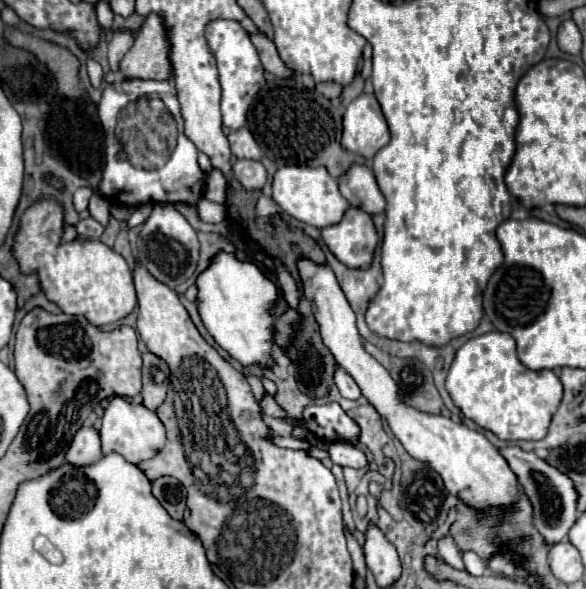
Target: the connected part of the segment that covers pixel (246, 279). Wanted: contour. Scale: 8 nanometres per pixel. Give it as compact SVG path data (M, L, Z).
M219 251L213 255L209 267L197 275L195 285L199 317L215 343L245 369L273 369L271 347L275 343L277 319L271 315L271 309L277 305L279 295L275 281L253 261L239 261L235 253Z

